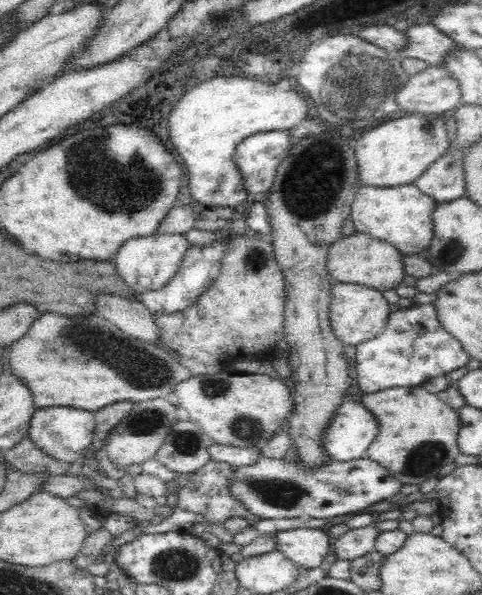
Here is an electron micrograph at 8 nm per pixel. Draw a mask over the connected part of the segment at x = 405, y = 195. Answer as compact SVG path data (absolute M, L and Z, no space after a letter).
M413 184L391 187L361 185L351 205L355 232L388 242L403 255L421 255L434 237L432 214L438 202Z

